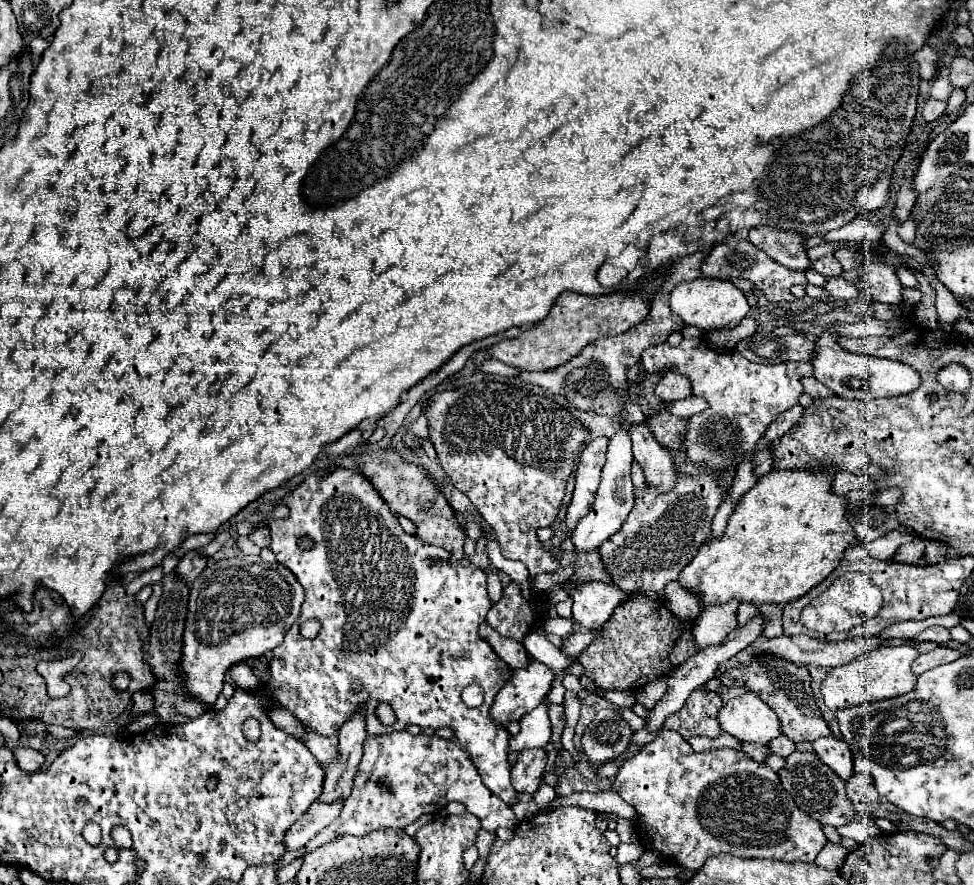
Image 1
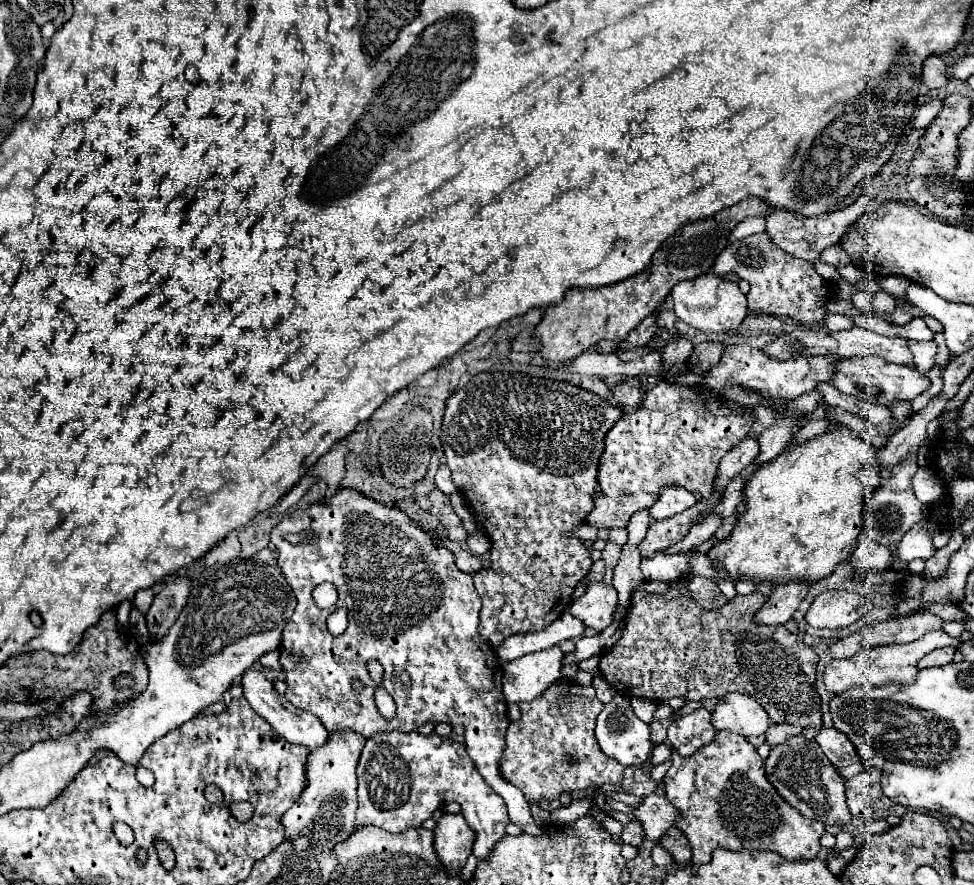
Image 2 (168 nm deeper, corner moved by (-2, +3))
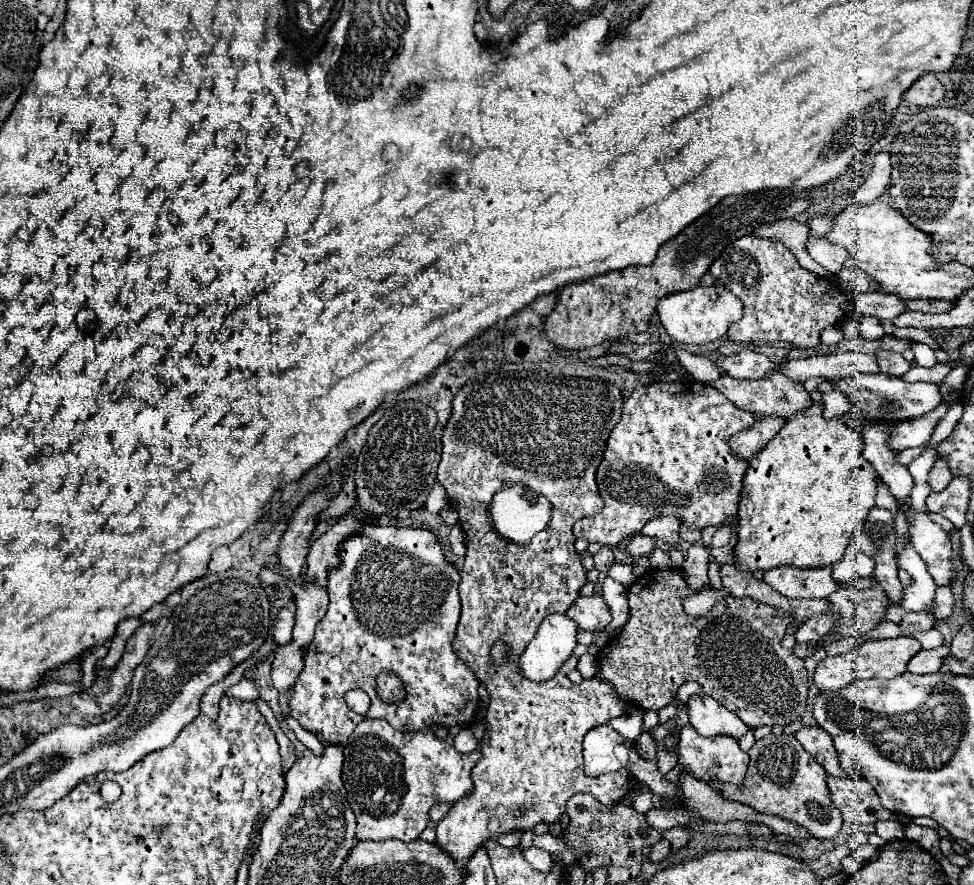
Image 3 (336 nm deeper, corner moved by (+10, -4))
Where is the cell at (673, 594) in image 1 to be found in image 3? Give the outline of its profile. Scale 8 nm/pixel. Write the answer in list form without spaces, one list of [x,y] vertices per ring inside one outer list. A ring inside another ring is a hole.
[[[708,588],[704,592],[694,592],[688,598],[684,598],[684,610],[690,616],[704,616],[716,606],[716,602],[720,598],[722,598],[722,592],[716,592],[712,588]]]

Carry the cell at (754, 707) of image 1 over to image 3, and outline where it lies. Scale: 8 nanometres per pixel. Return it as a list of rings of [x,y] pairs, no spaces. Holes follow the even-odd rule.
[[[694,694],[688,700],[686,708],[688,708],[690,724],[696,728],[700,736],[726,734],[738,740],[748,732],[748,726],[734,712],[728,712],[722,704],[718,704],[710,696]]]

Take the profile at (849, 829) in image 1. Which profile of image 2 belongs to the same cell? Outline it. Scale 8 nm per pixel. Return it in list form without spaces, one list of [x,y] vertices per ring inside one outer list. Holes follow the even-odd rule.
[[[718,731],[712,743],[700,747],[692,757],[672,755],[672,767],[664,777],[664,785],[668,787],[666,799],[680,809],[680,819],[676,827],[686,833],[690,845],[692,845],[692,861],[694,863],[708,863],[712,857],[712,851],[718,847],[740,851],[740,849],[772,849],[786,857],[788,861],[804,861],[812,859],[822,847],[820,837],[824,835],[824,825],[818,821],[810,821],[796,813],[794,807],[790,807],[776,789],[768,783],[764,775],[764,761],[756,753],[756,749],[748,743],[746,737]]]

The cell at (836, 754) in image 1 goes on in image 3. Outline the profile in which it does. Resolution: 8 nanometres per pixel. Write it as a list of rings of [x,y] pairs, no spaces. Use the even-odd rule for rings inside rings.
[[[802,728],[796,732],[796,740],[808,750],[808,754],[824,766],[828,776],[846,776],[846,772],[840,766],[838,752],[832,744],[832,738],[822,728]]]

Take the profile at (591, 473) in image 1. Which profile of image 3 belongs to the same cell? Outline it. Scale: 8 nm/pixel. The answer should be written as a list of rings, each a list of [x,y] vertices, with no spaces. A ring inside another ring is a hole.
[[[684,380],[670,384],[638,384],[636,390],[624,400],[622,418],[610,432],[606,442],[604,460],[596,472],[600,496],[604,500],[602,512],[592,518],[582,518],[574,524],[574,536],[588,542],[600,542],[616,546],[624,536],[638,534],[652,516],[672,514],[686,522],[690,528],[720,526],[738,512],[742,476],[748,462],[732,456],[728,440],[738,430],[750,428],[754,416],[736,408],[726,396],[714,390],[710,384]]]

